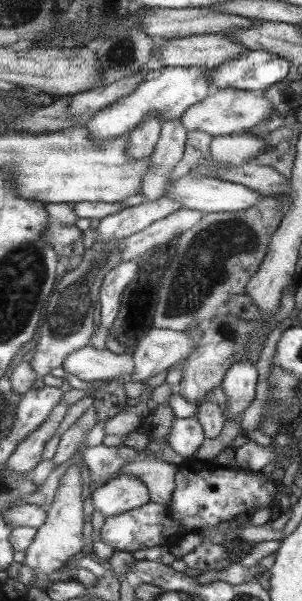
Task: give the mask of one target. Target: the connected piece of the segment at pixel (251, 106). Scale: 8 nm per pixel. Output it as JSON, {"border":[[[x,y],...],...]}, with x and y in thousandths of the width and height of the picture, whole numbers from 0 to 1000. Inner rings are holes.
{"border":[[[752,146],[709,150],[685,163],[649,176],[629,178],[596,196],[603,210],[619,220],[682,220],[709,230],[725,226],[762,226],[788,221],[821,220],[854,205],[891,198],[907,181],[891,166],[864,161],[858,155]]]}

